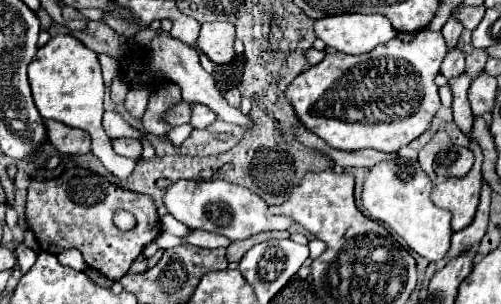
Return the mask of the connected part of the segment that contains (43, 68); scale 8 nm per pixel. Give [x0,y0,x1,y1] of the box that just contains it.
[28,34,136,180]

